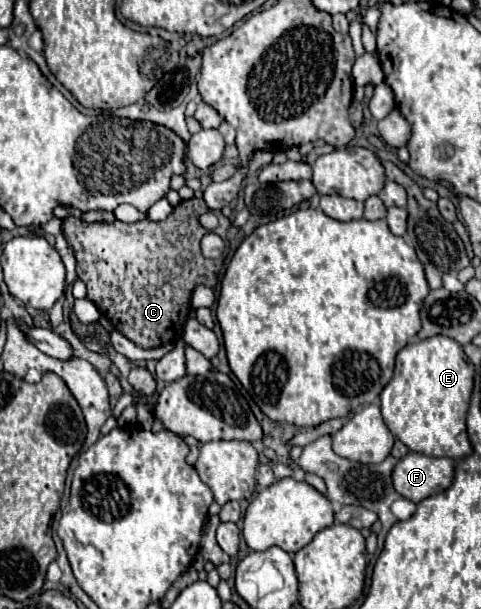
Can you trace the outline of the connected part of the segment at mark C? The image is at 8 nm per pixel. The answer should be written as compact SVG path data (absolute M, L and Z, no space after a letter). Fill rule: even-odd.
M200 198L182 200L174 212L162 220L140 220L134 224L124 224L120 220L108 222L94 222L86 224L78 216L64 218L62 232L66 242L72 246L76 256L76 274L88 288L88 300L98 306L98 310L110 320L110 324L124 334L128 340L132 340L140 348L156 348L166 342L176 342L182 338L184 324L190 314L190 296L192 290L200 284L204 286L216 286L218 272L222 266L222 260L208 260L200 252L198 244L198 218L200 214L208 212L210 208Z

